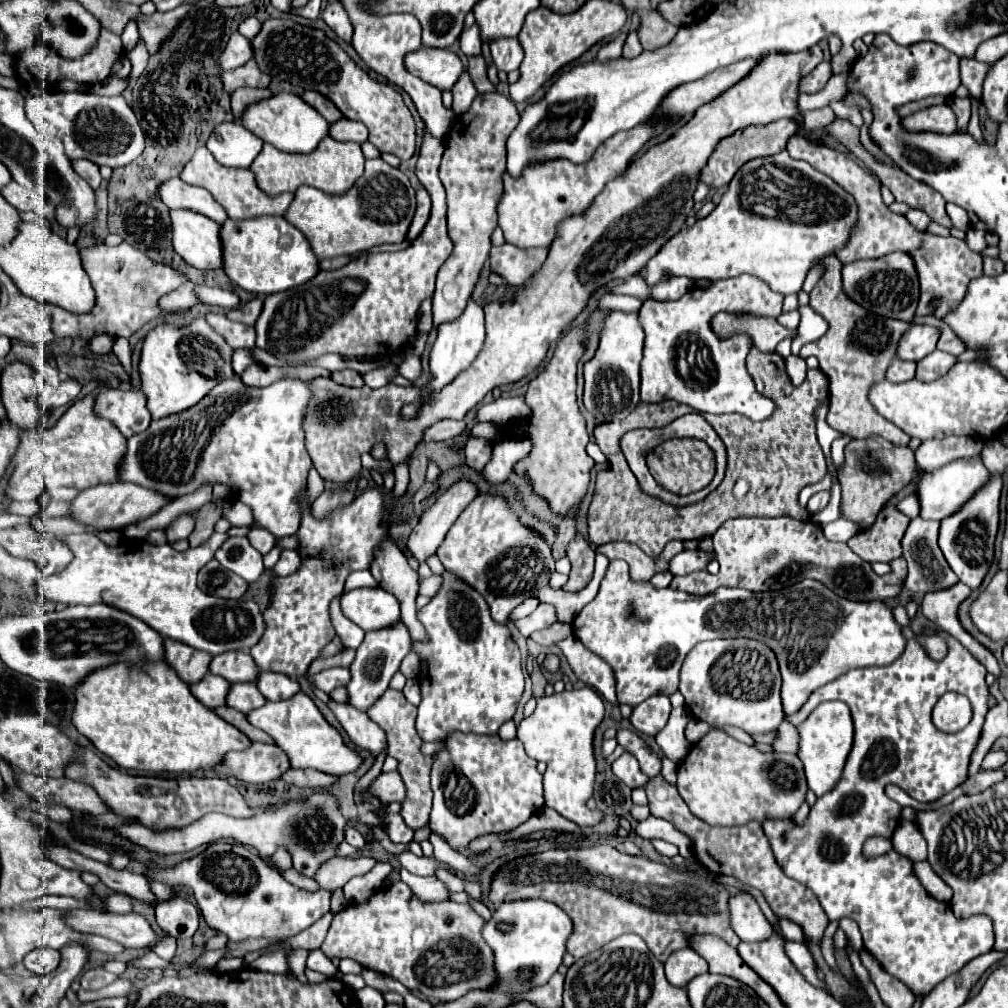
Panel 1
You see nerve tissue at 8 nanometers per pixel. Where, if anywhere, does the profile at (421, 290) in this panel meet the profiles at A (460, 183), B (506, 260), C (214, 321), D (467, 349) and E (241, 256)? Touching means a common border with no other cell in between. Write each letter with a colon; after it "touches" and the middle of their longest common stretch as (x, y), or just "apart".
A: touches (445, 218)
B: apart
C: touches (255, 336)
D: apart
E: touches (296, 286)

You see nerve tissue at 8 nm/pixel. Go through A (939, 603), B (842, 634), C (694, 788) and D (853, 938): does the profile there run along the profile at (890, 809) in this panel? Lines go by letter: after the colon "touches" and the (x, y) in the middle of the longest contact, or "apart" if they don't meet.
A: touches (966, 648)
B: touches (845, 673)
C: touches (776, 817)
D: touches (858, 927)

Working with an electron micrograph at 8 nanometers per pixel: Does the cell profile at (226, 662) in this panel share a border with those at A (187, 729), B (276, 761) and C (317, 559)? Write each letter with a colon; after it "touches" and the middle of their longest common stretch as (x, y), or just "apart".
A: apart
B: apart
C: touches (254, 660)

